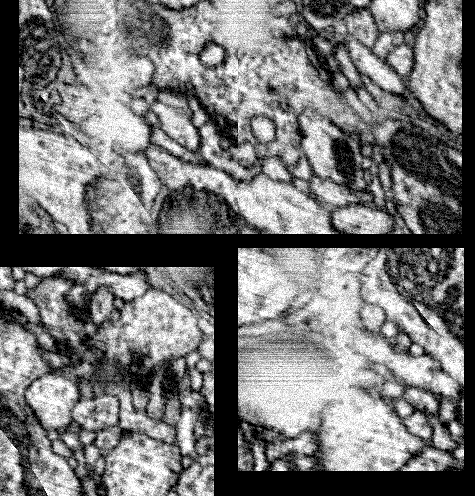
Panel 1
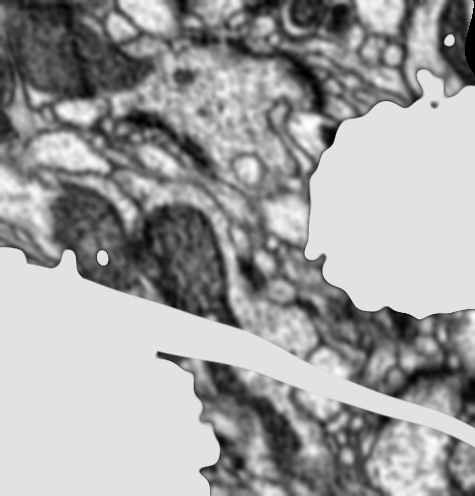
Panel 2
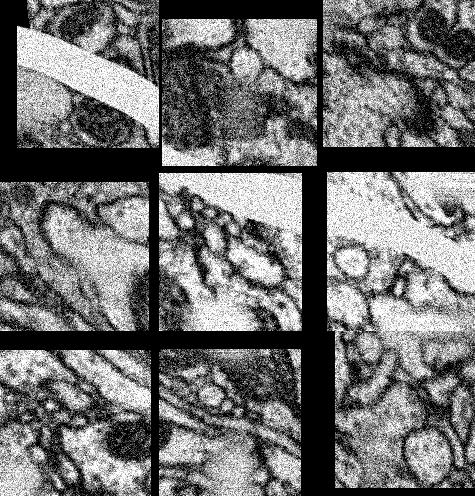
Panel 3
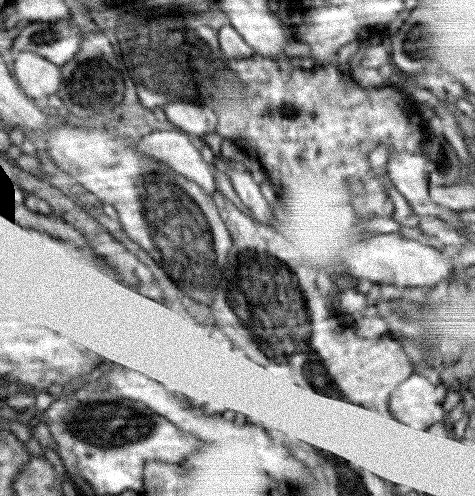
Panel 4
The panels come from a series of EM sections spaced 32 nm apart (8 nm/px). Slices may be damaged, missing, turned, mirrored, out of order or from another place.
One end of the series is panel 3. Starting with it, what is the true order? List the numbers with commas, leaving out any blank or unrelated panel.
3, 2, 4, 1

